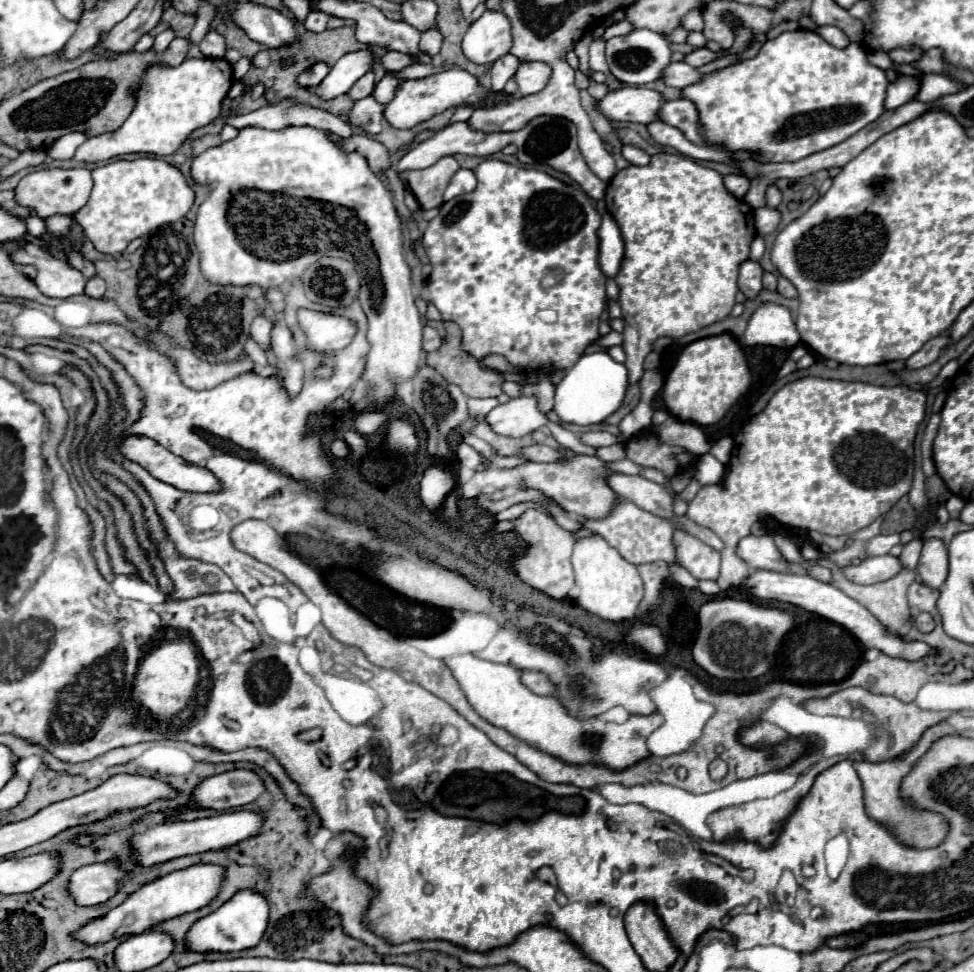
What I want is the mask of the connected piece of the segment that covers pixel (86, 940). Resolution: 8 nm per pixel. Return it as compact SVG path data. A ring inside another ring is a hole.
M196 864L186 870L176 870L150 884L144 884L140 890L132 892L120 906L108 910L104 916L88 920L84 926L80 926L72 934L72 938L76 938L82 944L96 946L96 944L106 944L120 936L142 934L164 920L170 920L174 916L180 916L180 914L186 914L210 904L220 888L220 880L222 880L222 868L212 866L212 864Z

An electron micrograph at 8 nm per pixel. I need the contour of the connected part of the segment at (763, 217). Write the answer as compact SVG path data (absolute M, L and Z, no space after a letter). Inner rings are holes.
M758 208L754 210L756 214L756 230L758 230L758 236L766 236L766 234L772 234L778 224L780 224L780 212L776 208Z

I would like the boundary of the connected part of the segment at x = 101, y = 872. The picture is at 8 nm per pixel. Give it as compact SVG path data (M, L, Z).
M114 862L82 866L70 876L68 896L78 906L102 904L114 896L122 876L124 872L120 872Z

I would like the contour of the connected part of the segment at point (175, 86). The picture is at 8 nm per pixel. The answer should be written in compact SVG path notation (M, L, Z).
M192 58L184 60L176 68L152 66L142 78L142 86L136 94L136 108L128 120L116 132L92 136L86 140L76 150L72 160L82 164L96 164L130 152L156 156L174 154L194 130L216 120L232 82L232 66L222 58Z

